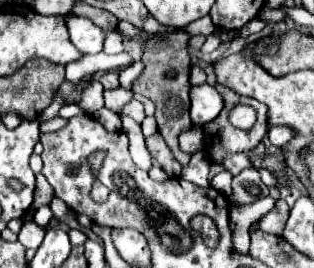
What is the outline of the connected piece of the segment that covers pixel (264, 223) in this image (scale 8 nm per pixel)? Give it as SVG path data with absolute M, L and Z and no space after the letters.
M278 200L276 202L276 208L272 212L268 212L262 220L260 220L260 230L262 232L268 232L268 234L276 234L280 236L282 230L284 230L284 224L288 220L288 204L284 200Z

